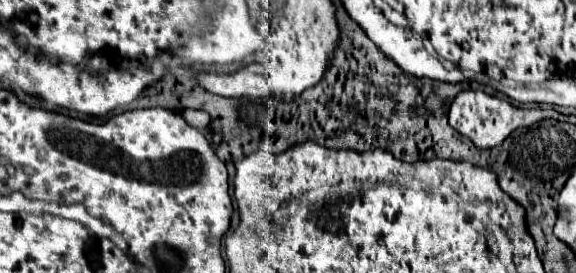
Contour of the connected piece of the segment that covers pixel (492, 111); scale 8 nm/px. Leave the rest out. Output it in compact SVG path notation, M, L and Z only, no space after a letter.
M466 90L466 92L460 92L452 102L448 120L454 130L470 138L478 148L492 148L504 142L504 138L508 138L508 134L518 126L530 126L532 122L536 122L536 110L530 112L528 108L516 108L508 100L490 96L480 90Z

